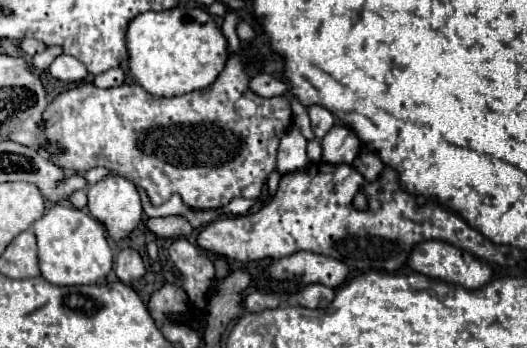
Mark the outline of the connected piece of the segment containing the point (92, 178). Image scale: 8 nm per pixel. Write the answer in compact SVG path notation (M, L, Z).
M94 167L94 169L86 169L86 171L82 171L82 175L84 175L88 187L92 187L94 183L98 183L102 177L106 177L106 173L110 173L110 171L106 171L104 167Z

